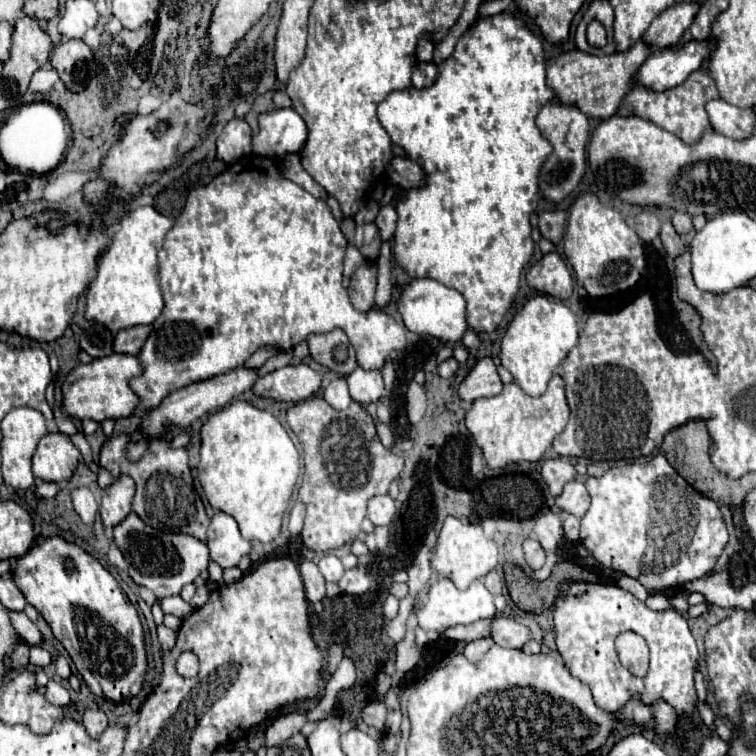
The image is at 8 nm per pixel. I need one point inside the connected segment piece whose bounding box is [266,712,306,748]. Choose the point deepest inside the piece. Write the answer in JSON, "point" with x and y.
{"point":[285,727]}

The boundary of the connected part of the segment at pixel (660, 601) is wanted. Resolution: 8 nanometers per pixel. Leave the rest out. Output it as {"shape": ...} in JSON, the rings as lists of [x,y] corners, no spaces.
{"shape":[[[650,594],[648,600],[646,600],[646,606],[652,608],[652,610],[656,610],[656,612],[664,612],[664,610],[672,608],[670,602],[668,602],[668,598],[664,594]]]}

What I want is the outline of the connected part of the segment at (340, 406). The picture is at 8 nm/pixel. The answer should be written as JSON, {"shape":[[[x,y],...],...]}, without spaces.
{"shape":[[[336,378],[332,380],[326,388],[324,388],[324,400],[336,408],[336,410],[344,410],[348,408],[348,404],[352,404],[352,398],[350,398],[350,392],[348,392],[348,384],[344,378]]]}

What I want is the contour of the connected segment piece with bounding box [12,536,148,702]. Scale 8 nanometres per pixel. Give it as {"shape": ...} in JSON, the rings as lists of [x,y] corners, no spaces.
{"shape":[[[50,536],[14,562],[12,580],[24,594],[26,602],[32,604],[38,614],[50,624],[56,640],[66,648],[84,682],[96,696],[112,702],[122,702],[140,692],[142,676],[148,664],[144,650],[144,632],[138,612],[130,604],[128,596],[122,592],[120,584],[94,556],[90,556],[82,546],[66,542],[62,536]]]}

